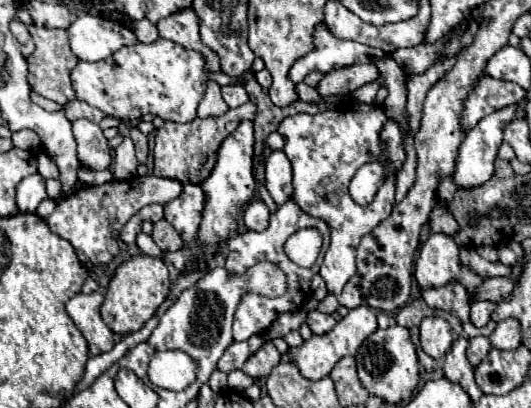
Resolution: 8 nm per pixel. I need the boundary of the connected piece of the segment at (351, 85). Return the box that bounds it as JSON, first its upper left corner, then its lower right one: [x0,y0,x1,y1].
[317,63,379,95]

